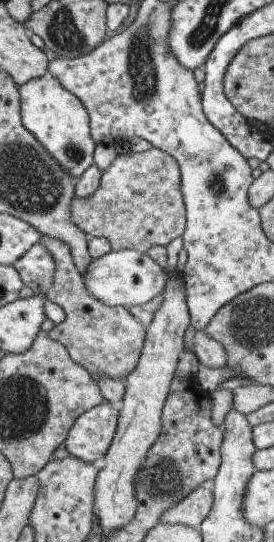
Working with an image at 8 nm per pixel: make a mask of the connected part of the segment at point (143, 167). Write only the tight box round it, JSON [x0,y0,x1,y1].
[70,148,186,254]

